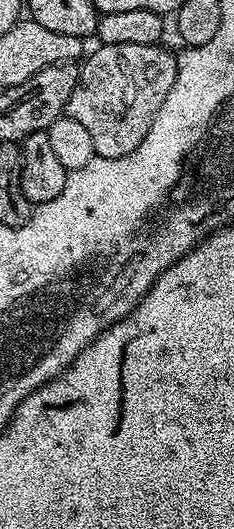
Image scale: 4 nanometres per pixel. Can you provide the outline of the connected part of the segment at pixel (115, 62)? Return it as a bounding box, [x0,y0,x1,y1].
[66,43,177,159]

